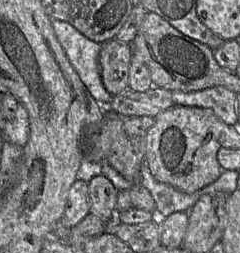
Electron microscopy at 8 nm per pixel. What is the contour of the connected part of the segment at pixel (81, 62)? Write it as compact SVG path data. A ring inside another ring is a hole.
M51 20L55 35L81 81L103 109L110 109L112 95L104 87L99 65L102 44L88 39L65 21Z

